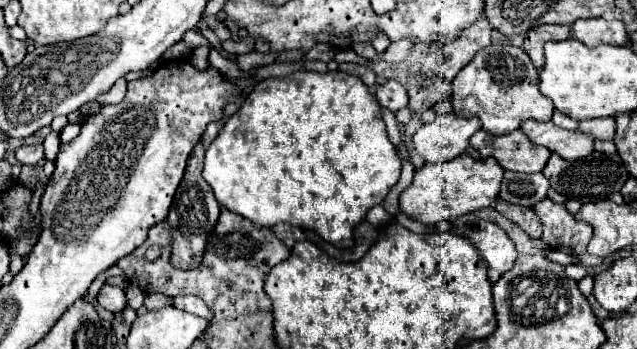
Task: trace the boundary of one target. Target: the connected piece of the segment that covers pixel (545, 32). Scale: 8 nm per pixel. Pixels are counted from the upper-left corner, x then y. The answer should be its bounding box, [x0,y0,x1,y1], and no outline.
[522,24,570,70]

